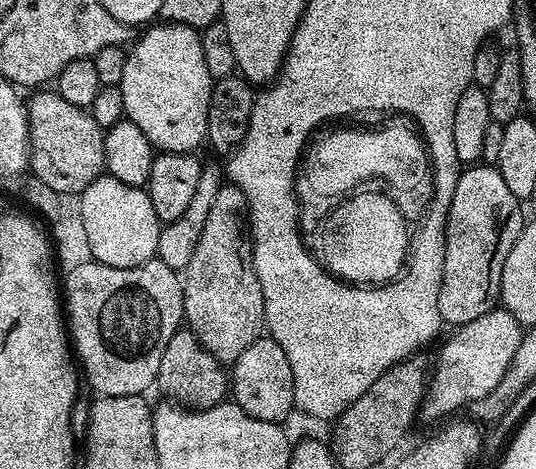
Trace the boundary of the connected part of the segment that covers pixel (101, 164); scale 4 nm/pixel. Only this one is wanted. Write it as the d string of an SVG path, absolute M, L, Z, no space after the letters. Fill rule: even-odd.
M45 87L33 98L27 101L27 116L29 119L29 152L31 154L27 165L32 176L43 179L47 187L55 187L55 191L80 194L95 178L105 173L105 135L95 123L89 109L75 107L75 103L67 103L63 95L59 95L52 88Z

